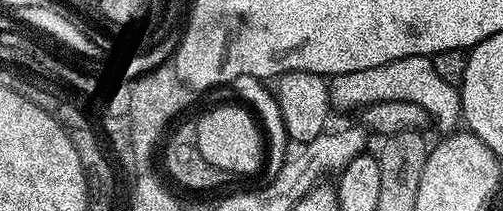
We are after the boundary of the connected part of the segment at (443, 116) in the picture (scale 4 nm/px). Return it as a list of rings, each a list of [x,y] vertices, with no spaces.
[[[432,57],[425,61],[408,61],[398,59],[386,63],[382,67],[370,67],[366,71],[350,71],[338,73],[331,78],[328,90],[332,96],[332,105],[338,110],[359,110],[368,105],[368,97],[372,97],[372,85],[384,85],[380,89],[380,97],[388,97],[390,100],[396,97],[399,101],[409,101],[411,97],[420,97],[420,106],[434,118],[444,131],[452,131],[461,124],[460,90],[457,86],[446,83],[435,70]]]

